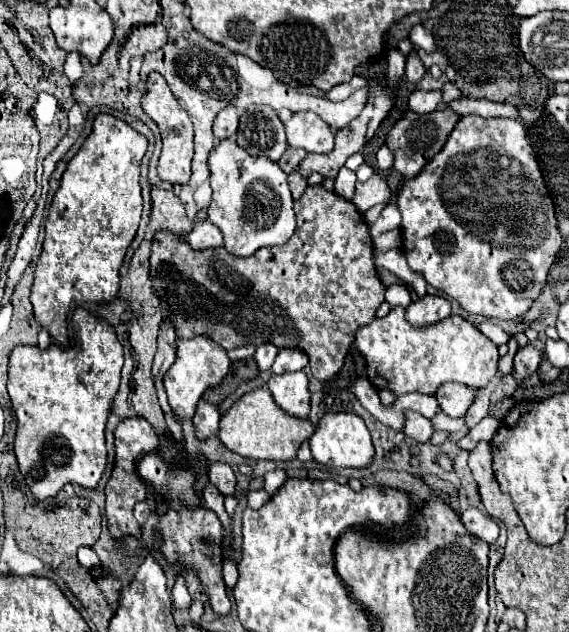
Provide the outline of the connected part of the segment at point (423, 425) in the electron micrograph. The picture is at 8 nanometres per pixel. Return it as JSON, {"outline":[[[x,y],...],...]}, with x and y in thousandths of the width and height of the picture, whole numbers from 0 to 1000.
{"outline":[[[719,652],[719,655],[712,655],[708,684],[733,699],[754,699],[754,693],[761,687],[761,674],[757,674],[757,665],[750,665],[747,658],[740,658],[733,652]]]}

